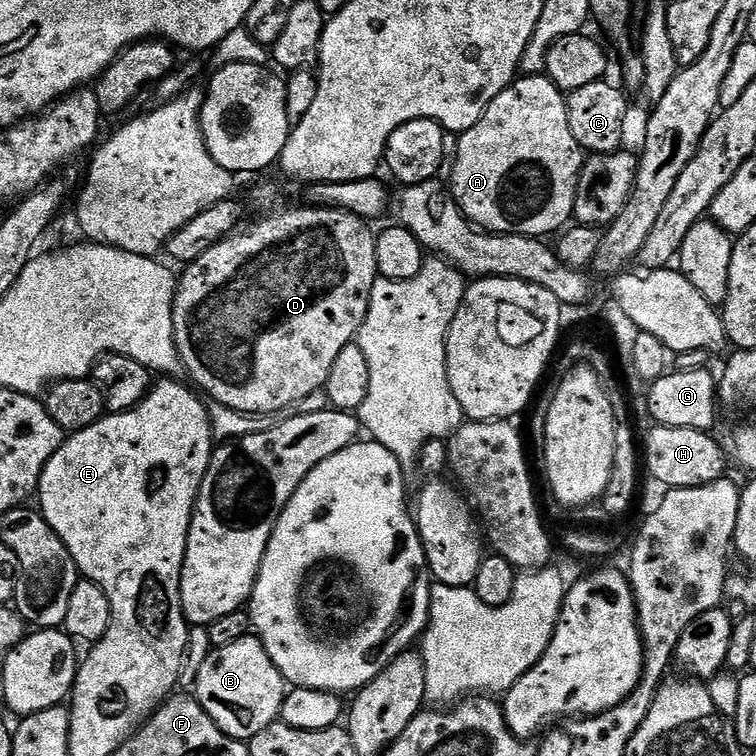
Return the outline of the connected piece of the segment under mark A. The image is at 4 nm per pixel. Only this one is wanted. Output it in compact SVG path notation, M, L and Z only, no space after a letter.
M521 75L513 80L512 85L493 98L490 106L482 114L482 118L470 130L459 133L456 144L456 161L452 164L452 188L450 195L456 204L464 211L467 220L471 220L475 227L486 232L497 232L498 234L518 234L519 236L534 236L537 238L548 238L548 235L559 233L573 219L572 211L576 201L576 191L580 181L580 171L586 159L586 153L581 148L578 138L570 131L570 118L568 117L568 102L565 93L552 85L547 75L538 76Z

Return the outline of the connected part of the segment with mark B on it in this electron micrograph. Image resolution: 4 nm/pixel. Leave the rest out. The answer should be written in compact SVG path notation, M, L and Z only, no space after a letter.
M249 634L238 638L238 642L230 642L230 646L213 648L209 652L206 662L200 664L194 695L225 734L250 742L259 732L280 720L286 681L278 666L270 662L270 654L266 654L260 637Z

